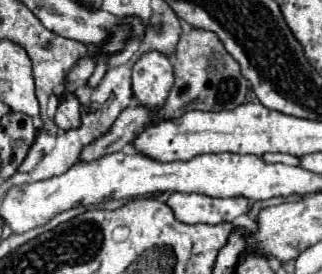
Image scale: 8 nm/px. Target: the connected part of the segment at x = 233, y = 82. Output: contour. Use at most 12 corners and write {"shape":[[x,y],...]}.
{"shape":[[213,32],[181,34],[157,118],[233,110],[247,80]]}

